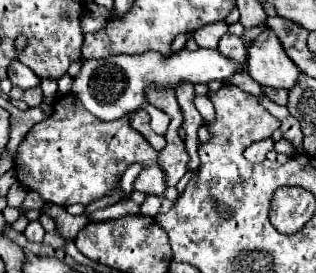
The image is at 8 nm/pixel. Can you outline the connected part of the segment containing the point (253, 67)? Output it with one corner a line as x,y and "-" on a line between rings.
268,26
248,48
248,70
258,84
286,90
296,84
300,74
284,52
278,36

